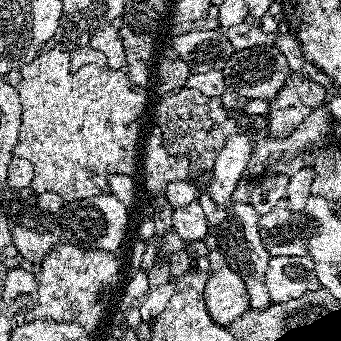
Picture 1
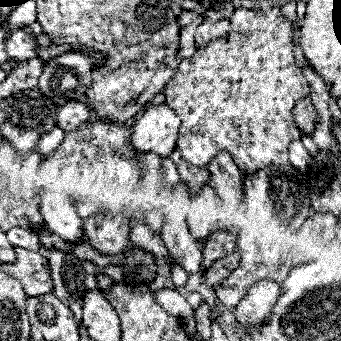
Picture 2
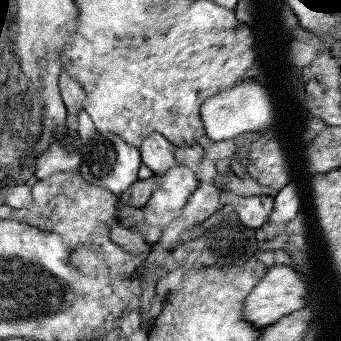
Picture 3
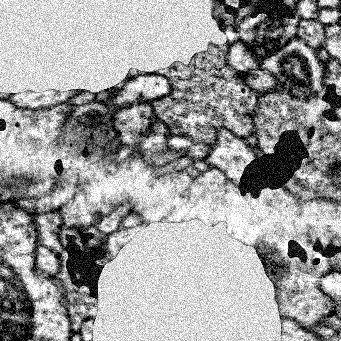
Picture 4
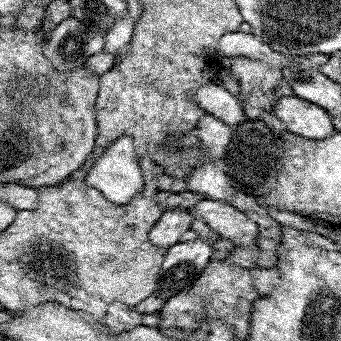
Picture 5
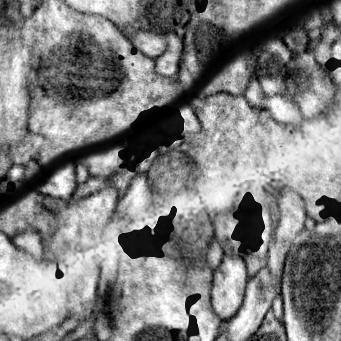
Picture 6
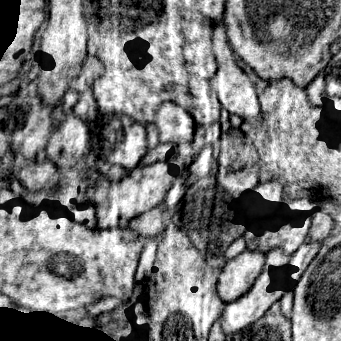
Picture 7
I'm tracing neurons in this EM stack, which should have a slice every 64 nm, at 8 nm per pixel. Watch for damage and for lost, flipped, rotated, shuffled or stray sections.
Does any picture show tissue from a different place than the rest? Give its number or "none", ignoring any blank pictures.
none

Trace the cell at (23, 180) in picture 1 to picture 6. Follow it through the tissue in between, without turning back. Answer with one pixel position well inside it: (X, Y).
(27, 150)

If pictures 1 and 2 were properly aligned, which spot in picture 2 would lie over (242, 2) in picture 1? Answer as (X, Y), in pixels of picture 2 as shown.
(19, 41)

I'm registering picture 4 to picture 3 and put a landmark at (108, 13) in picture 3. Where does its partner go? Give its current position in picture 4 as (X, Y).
(298, 295)

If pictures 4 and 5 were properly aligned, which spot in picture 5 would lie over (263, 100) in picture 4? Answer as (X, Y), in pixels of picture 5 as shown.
(94, 87)

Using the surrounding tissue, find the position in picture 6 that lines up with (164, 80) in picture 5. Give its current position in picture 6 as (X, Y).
(239, 158)

